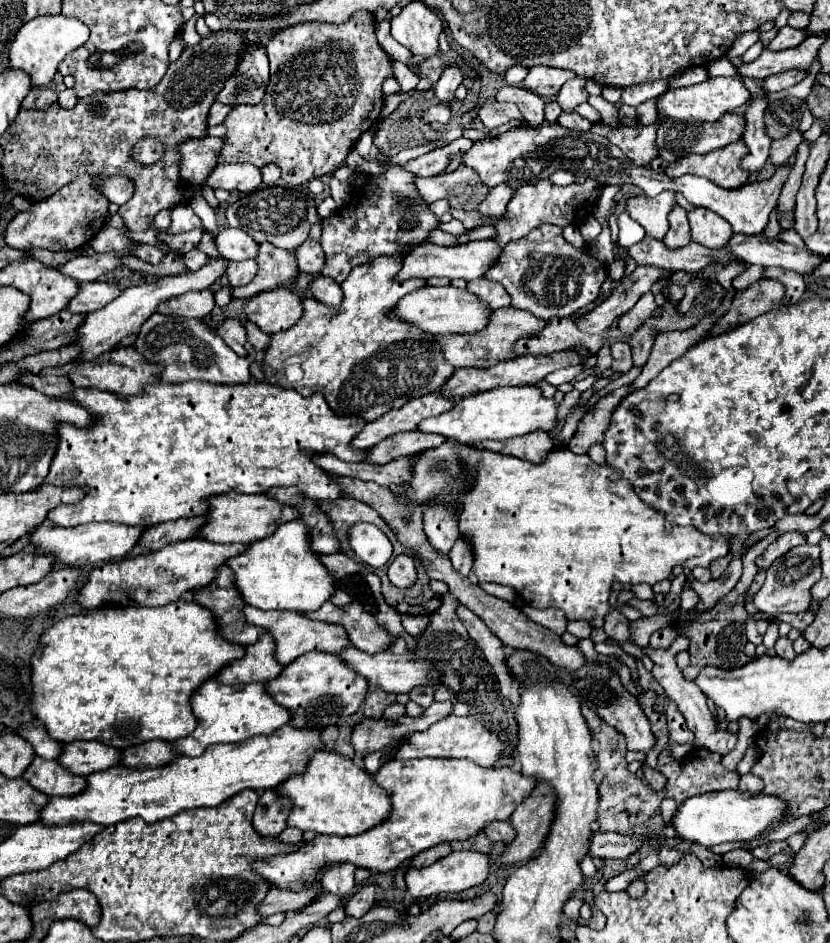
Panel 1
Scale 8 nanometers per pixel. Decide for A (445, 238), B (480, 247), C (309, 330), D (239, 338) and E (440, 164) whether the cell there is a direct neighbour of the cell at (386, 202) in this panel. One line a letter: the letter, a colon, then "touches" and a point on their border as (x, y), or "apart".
A: touches (430, 231)
B: touches (415, 246)
C: touches (371, 262)
D: apart
E: touches (408, 170)

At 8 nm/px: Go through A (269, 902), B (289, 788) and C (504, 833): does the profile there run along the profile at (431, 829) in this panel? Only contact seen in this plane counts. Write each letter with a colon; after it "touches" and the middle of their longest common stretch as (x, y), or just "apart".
A: touches (293, 890)
B: touches (372, 826)
C: touches (494, 821)

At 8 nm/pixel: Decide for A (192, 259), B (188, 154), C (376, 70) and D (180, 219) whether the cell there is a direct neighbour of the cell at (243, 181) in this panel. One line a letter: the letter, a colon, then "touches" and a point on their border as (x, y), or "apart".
A: apart
B: touches (208, 174)
C: touches (240, 162)
D: apart

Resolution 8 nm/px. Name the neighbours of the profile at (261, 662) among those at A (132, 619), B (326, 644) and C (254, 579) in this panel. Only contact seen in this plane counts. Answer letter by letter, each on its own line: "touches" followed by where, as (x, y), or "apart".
A: touches (230, 662)
B: touches (274, 648)
C: apart

